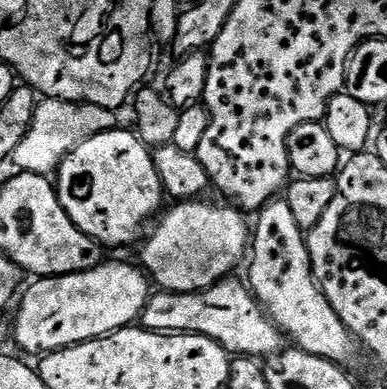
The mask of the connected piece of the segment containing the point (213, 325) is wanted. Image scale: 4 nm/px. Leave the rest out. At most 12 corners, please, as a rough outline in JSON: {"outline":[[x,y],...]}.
{"outline":[[249,287],[155,291],[150,332],[212,338],[234,356],[283,351]]}

